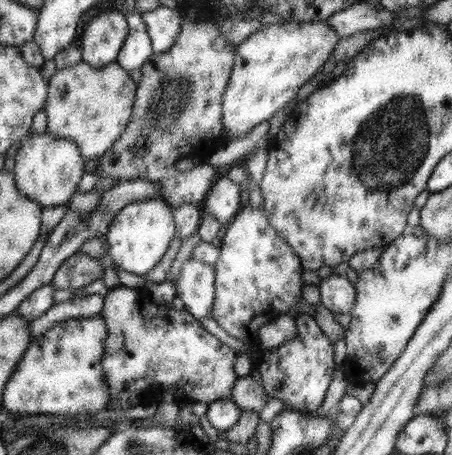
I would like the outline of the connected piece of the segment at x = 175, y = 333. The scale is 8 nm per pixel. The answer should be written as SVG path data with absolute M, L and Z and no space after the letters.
M122 286L110 289L104 296L104 304L99 316L107 324L106 354L103 356L102 365L106 373L105 381L112 397L106 409L124 411L140 405L140 392L144 392L144 386L160 388L160 382L162 382L162 388L168 388L174 384L180 386L182 394L190 402L211 403L232 399L235 382L240 377L235 371L235 362L239 354L205 330L201 322L195 320L190 312L185 309L176 310L172 305L155 304L143 290Z

